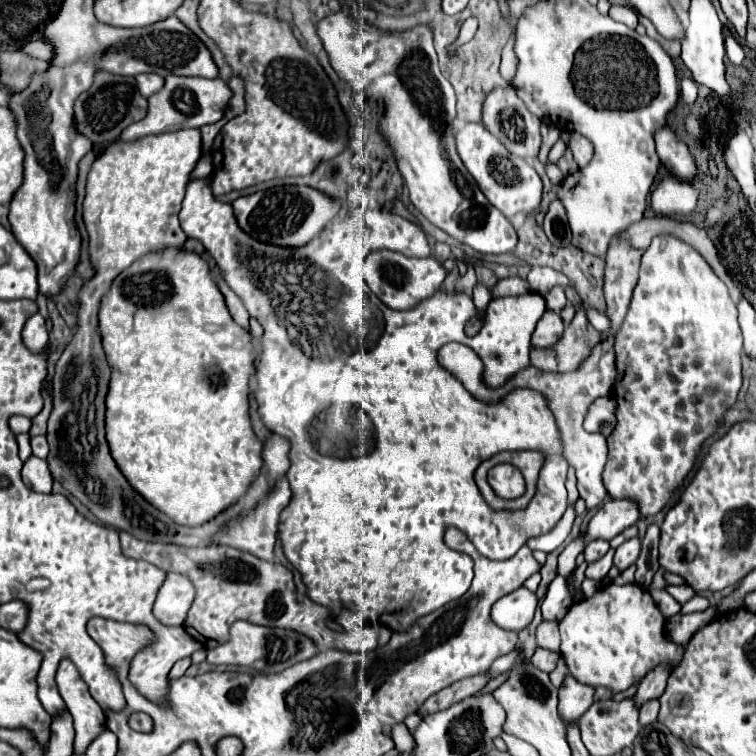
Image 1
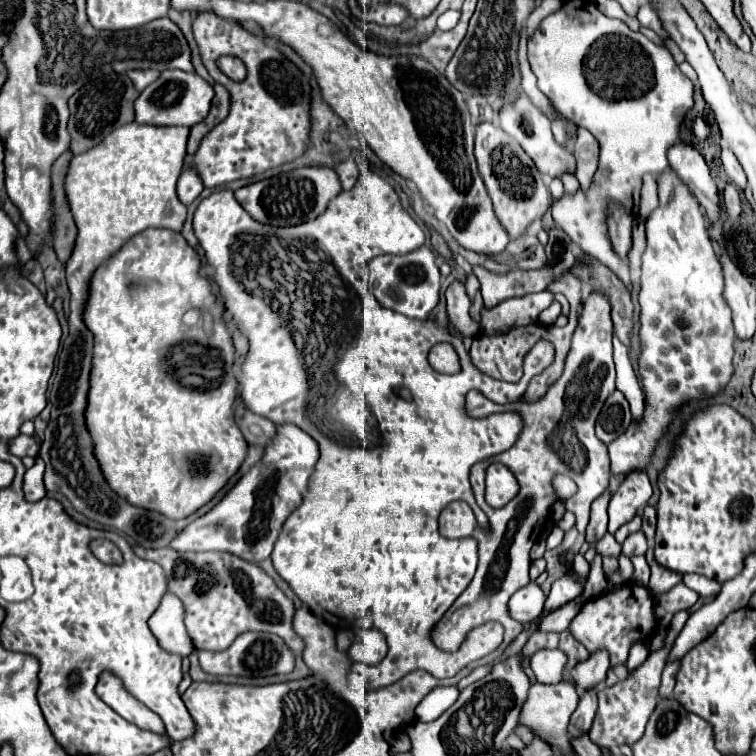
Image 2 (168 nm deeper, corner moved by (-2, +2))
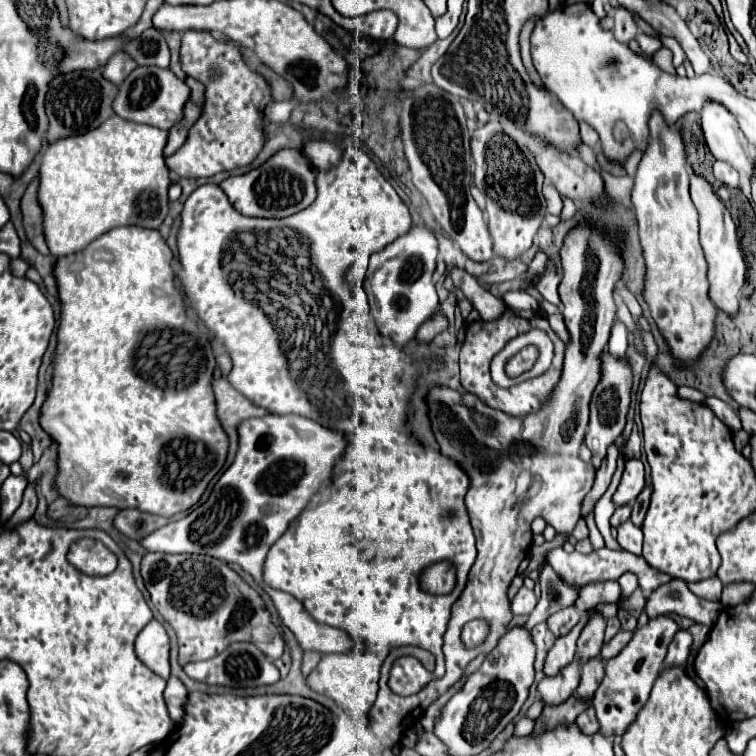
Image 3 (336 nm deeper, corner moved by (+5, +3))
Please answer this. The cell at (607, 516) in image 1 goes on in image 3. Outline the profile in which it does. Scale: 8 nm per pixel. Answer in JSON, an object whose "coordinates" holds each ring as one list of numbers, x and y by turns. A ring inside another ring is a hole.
{"coordinates":[[631,459,625,463,625,471,621,477,621,483,613,495,615,507,627,505,635,501,635,497,643,491,645,487,645,477,643,477,643,463,639,459]]}

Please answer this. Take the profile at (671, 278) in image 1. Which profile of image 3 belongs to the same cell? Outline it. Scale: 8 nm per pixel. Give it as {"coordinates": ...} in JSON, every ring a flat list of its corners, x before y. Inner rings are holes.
{"coordinates":[[659,113,651,115,649,131,651,141,633,185,633,207,645,259,643,299,673,359,679,359,677,365,689,365,689,361,703,357,715,337,717,307,709,301,707,261,697,235,697,209,689,199,691,167,685,161,681,135]]}

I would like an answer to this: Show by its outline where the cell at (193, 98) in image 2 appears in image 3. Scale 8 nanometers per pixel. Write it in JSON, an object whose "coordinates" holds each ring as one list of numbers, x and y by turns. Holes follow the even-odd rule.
{"coordinates":[[137,67,121,85,119,85,119,95,115,97,113,111,135,123,145,123,153,125,159,129,169,131,175,123,183,119,183,107,191,97,191,89,185,85,185,81,177,79,171,69,161,69,161,67]]}

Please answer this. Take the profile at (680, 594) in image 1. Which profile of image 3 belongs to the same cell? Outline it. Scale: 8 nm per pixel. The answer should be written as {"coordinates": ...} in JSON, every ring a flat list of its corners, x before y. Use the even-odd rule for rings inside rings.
{"coordinates":[[673,579,657,587,645,603,645,613,649,619,655,619,667,613,677,613,693,619,695,623,703,623,709,627,717,621,719,611,721,611,721,603,699,599,687,589,687,583,681,579]]}

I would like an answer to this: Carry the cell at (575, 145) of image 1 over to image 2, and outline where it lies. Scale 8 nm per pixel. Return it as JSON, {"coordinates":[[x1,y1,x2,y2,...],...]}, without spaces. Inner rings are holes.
{"coordinates":[[578,128,578,138,576,138,576,144,574,144,574,154,576,154,576,160,578,160,576,178,578,178,580,188,584,192,588,190,592,176,598,168,598,152,600,152,600,148,598,148,596,138,588,130]]}

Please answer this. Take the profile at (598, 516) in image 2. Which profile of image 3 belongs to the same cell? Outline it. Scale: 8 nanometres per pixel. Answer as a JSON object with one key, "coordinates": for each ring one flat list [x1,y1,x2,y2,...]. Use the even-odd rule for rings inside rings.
{"coordinates":[[615,443,609,445,603,463,601,463,601,467,597,469,595,483,593,483,591,491,587,493,587,497,585,497,585,501,583,501,583,507,581,507,583,519,585,519,585,513,593,513,595,503,605,495,605,491,607,491,607,487,609,487,609,483,611,483,611,477,613,477,613,473,615,473,615,467,617,467,617,455,619,455,617,445,615,445]]}

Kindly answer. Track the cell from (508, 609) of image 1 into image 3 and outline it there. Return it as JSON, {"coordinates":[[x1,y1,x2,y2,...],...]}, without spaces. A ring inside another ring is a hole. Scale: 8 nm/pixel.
{"coordinates":[[521,587,517,591,517,595,513,597,513,601,511,601,511,611,515,615,529,615,535,609,535,605,537,605,535,593,531,589,527,589,527,587]]}

